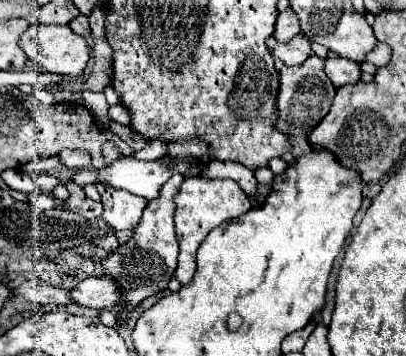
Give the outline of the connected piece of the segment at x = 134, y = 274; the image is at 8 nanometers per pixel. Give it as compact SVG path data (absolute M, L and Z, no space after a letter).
M174 173L166 185L160 189L160 197L150 201L144 209L142 221L134 229L134 235L128 243L118 245L114 253L108 253L100 265L102 265L102 277L114 277L118 289L120 289L120 299L122 299L122 309L118 315L118 327L126 325L130 319L130 313L134 307L138 307L144 299L162 295L168 289L168 281L176 273L176 257L178 257L178 241L174 233L174 197L184 181L184 175Z

